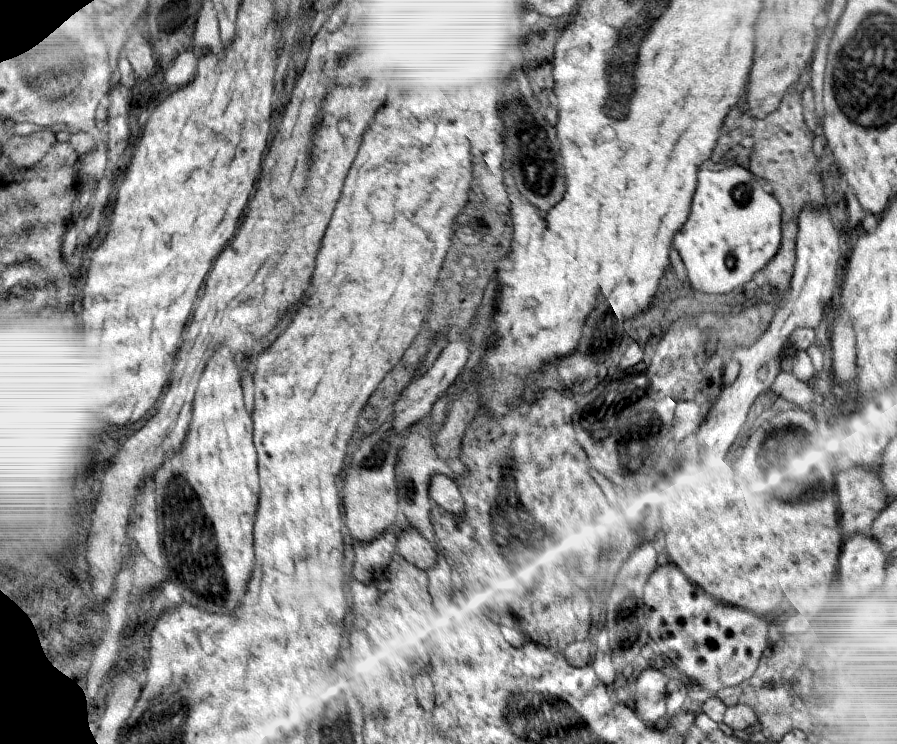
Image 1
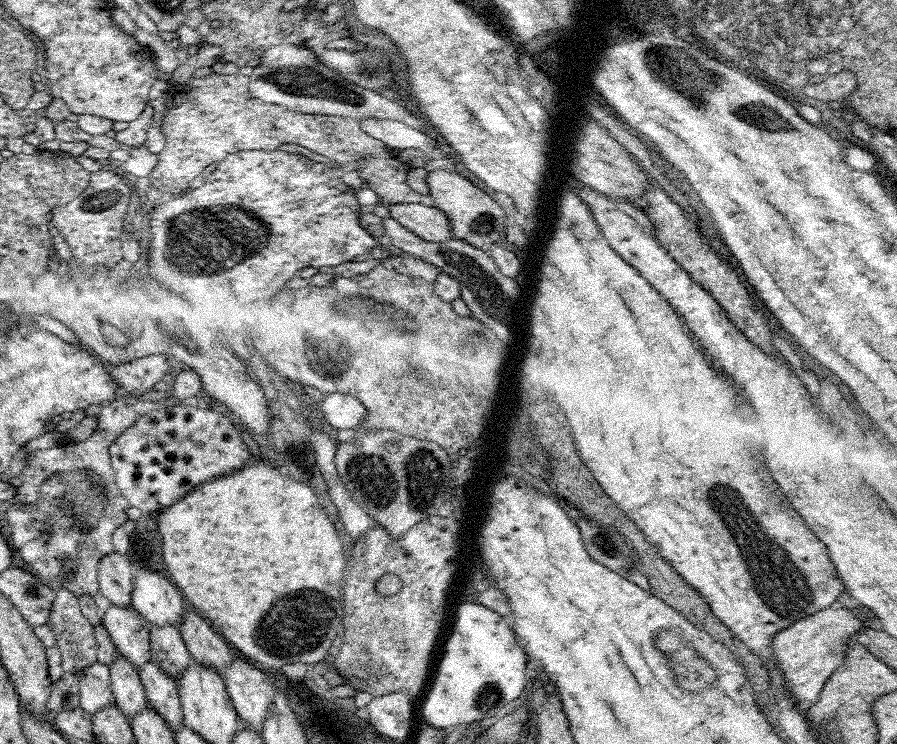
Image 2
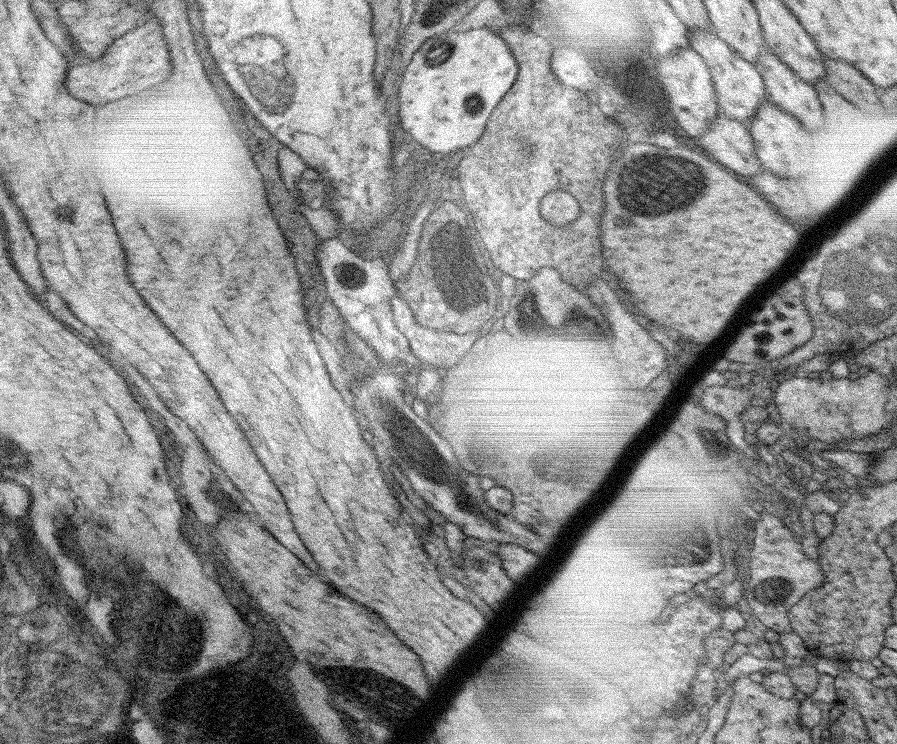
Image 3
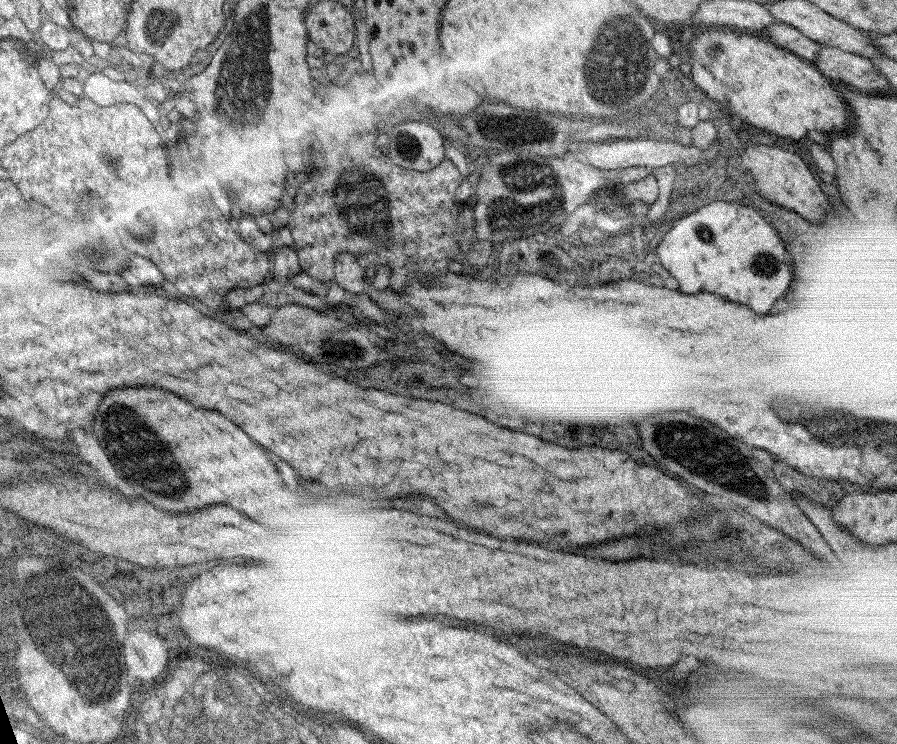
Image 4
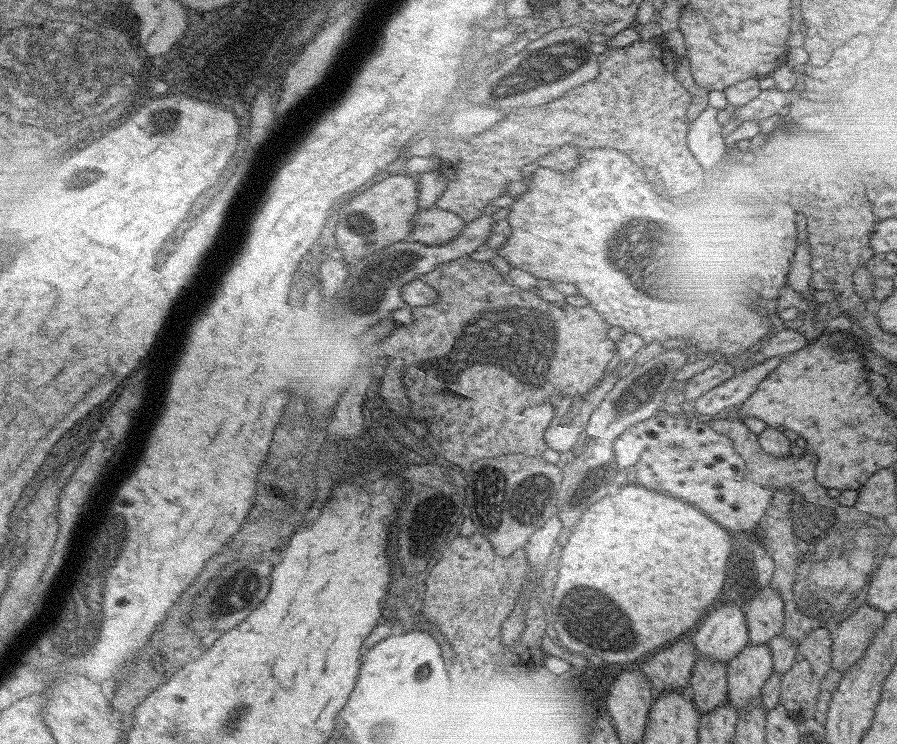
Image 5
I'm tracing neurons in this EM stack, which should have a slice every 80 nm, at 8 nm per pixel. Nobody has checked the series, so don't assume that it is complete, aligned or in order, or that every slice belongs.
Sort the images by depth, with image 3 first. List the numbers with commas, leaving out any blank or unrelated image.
3, 2, 5, 1, 4

